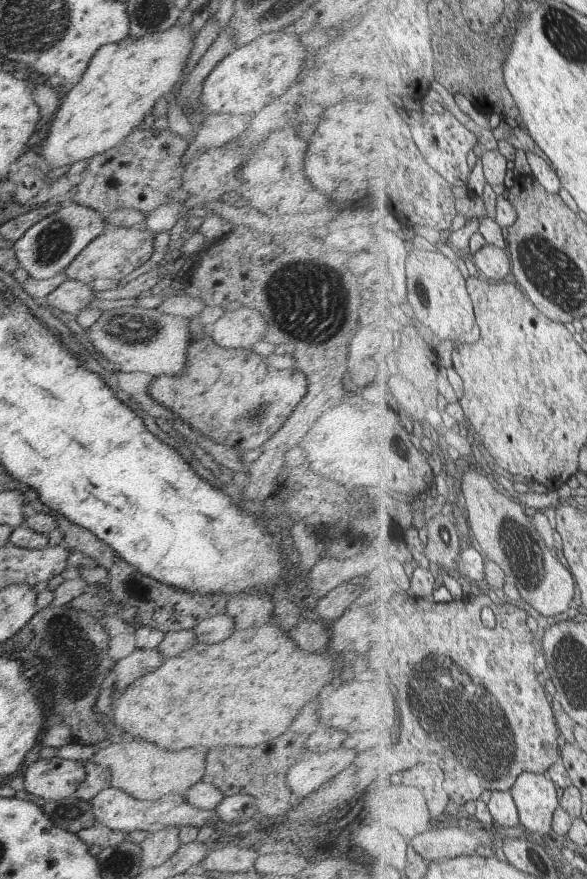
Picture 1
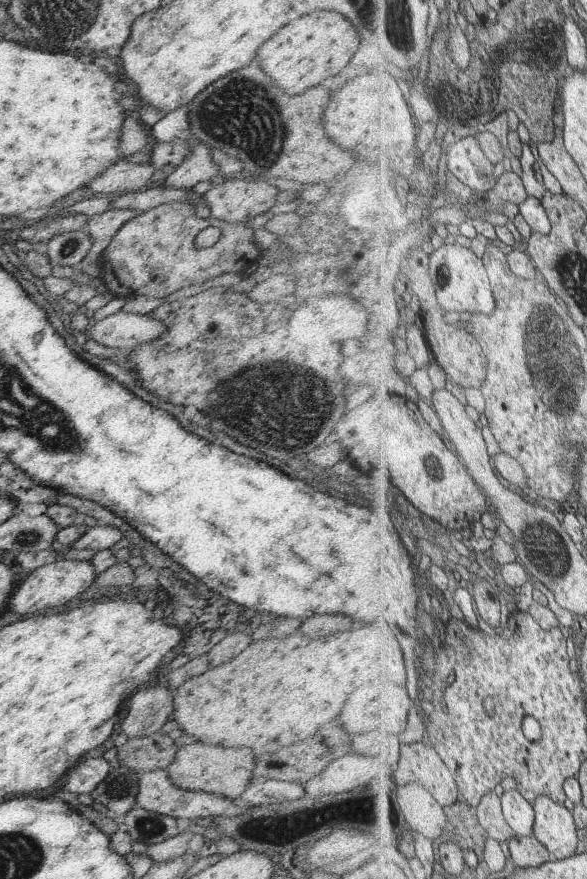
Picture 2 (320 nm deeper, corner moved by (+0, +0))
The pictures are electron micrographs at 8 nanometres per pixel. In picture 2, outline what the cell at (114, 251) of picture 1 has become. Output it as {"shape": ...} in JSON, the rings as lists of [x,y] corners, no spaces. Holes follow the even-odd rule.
{"shape":[[[170,202],[170,203],[164,203],[162,205],[158,205],[154,207],[153,209],[149,209],[145,211],[144,213],[139,213],[132,219],[129,219],[123,226],[119,227],[119,230],[113,235],[113,238],[110,240],[109,244],[105,249],[102,250],[100,255],[101,260],[101,275],[107,276],[109,272],[111,272],[111,276],[115,276],[115,278],[122,279],[122,283],[120,281],[120,291],[123,293],[125,291],[131,291],[133,294],[133,297],[136,296],[145,296],[147,298],[164,298],[167,295],[173,293],[174,291],[180,289],[180,288],[187,288],[192,285],[199,286],[200,284],[204,283],[207,280],[211,280],[214,277],[218,277],[222,275],[223,273],[228,273],[230,271],[244,274],[245,269],[248,268],[248,266],[251,264],[250,262],[253,262],[257,260],[260,257],[260,250],[259,248],[253,243],[253,231],[255,229],[250,228],[250,226],[245,226],[245,224],[229,224],[228,222],[213,218],[211,216],[207,218],[198,218],[195,215],[195,206],[186,203],[186,202]],[[207,226],[214,226],[215,228],[218,228],[221,231],[221,235],[218,239],[218,241],[211,247],[208,247],[206,249],[196,249],[193,245],[194,238],[197,235],[198,232],[201,232],[203,228],[207,228]]]}

